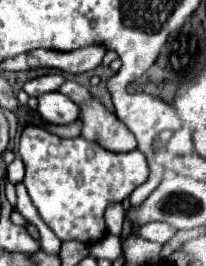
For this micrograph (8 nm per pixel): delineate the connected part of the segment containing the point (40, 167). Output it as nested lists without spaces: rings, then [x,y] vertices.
[[[28,124],[20,132],[20,158],[26,166],[24,184],[40,218],[60,240],[98,242],[106,234],[104,210],[110,202],[122,202],[136,186],[146,182],[148,164],[142,152],[124,154],[106,152],[78,138],[58,138],[36,124]]]

